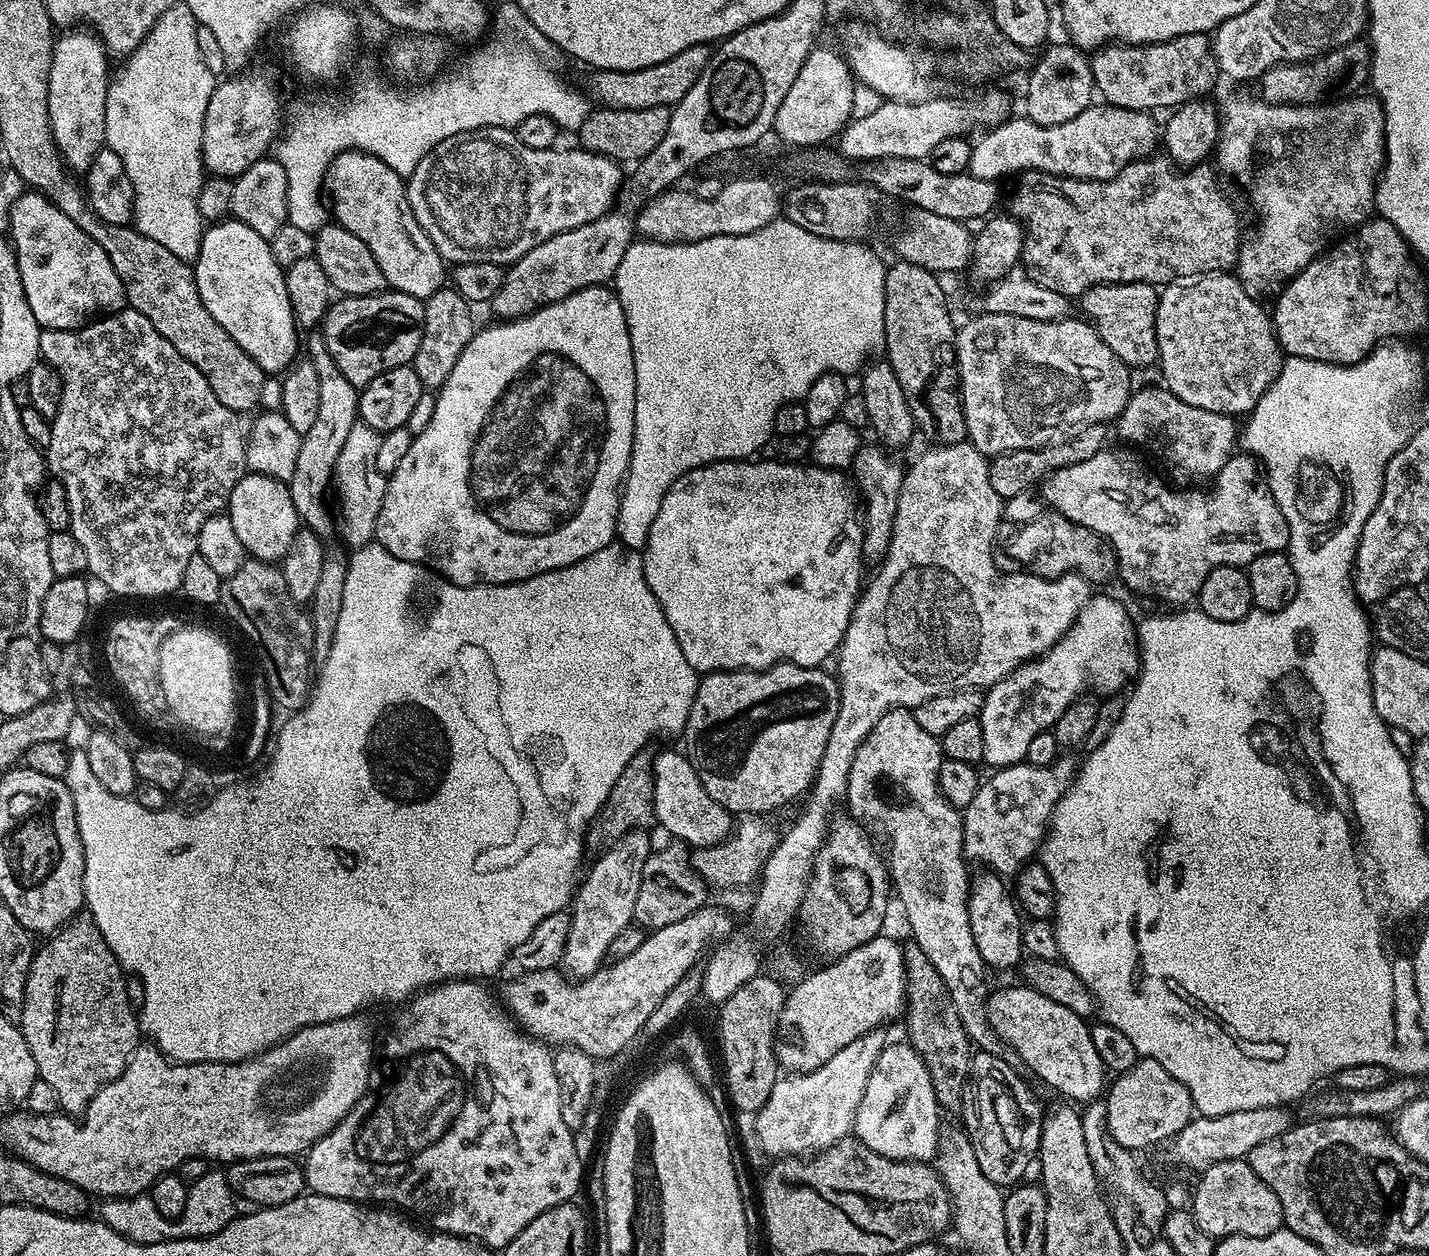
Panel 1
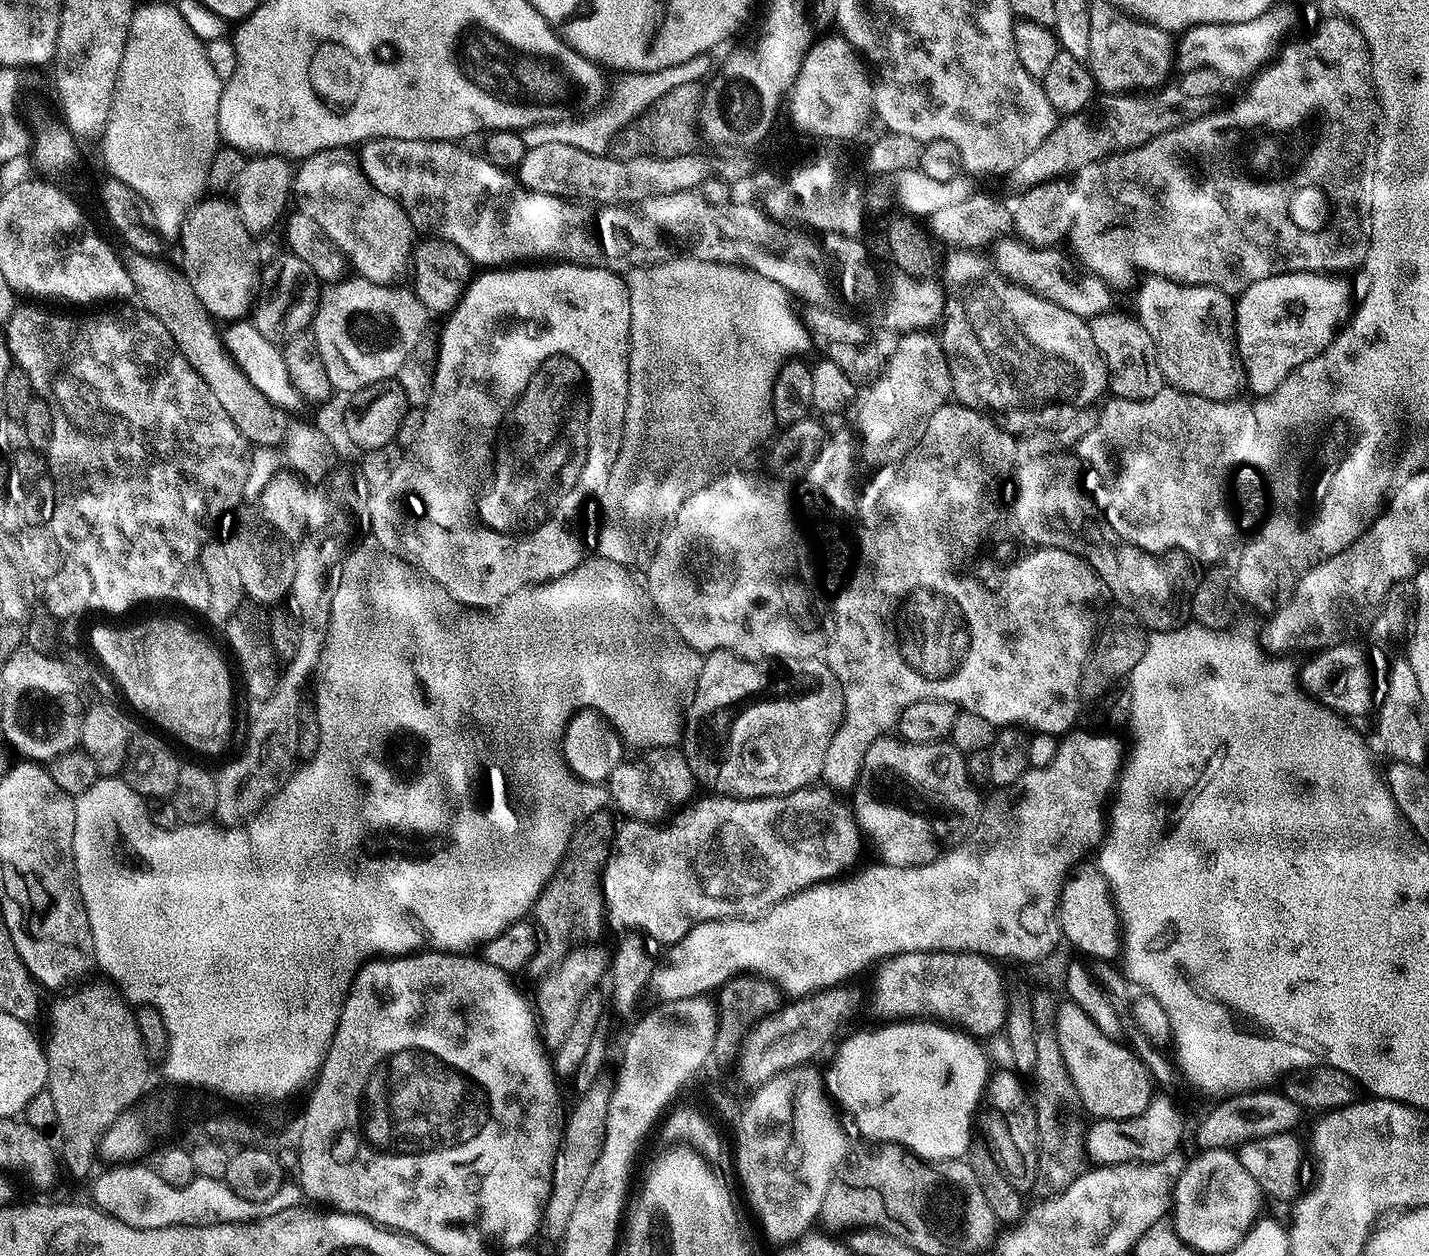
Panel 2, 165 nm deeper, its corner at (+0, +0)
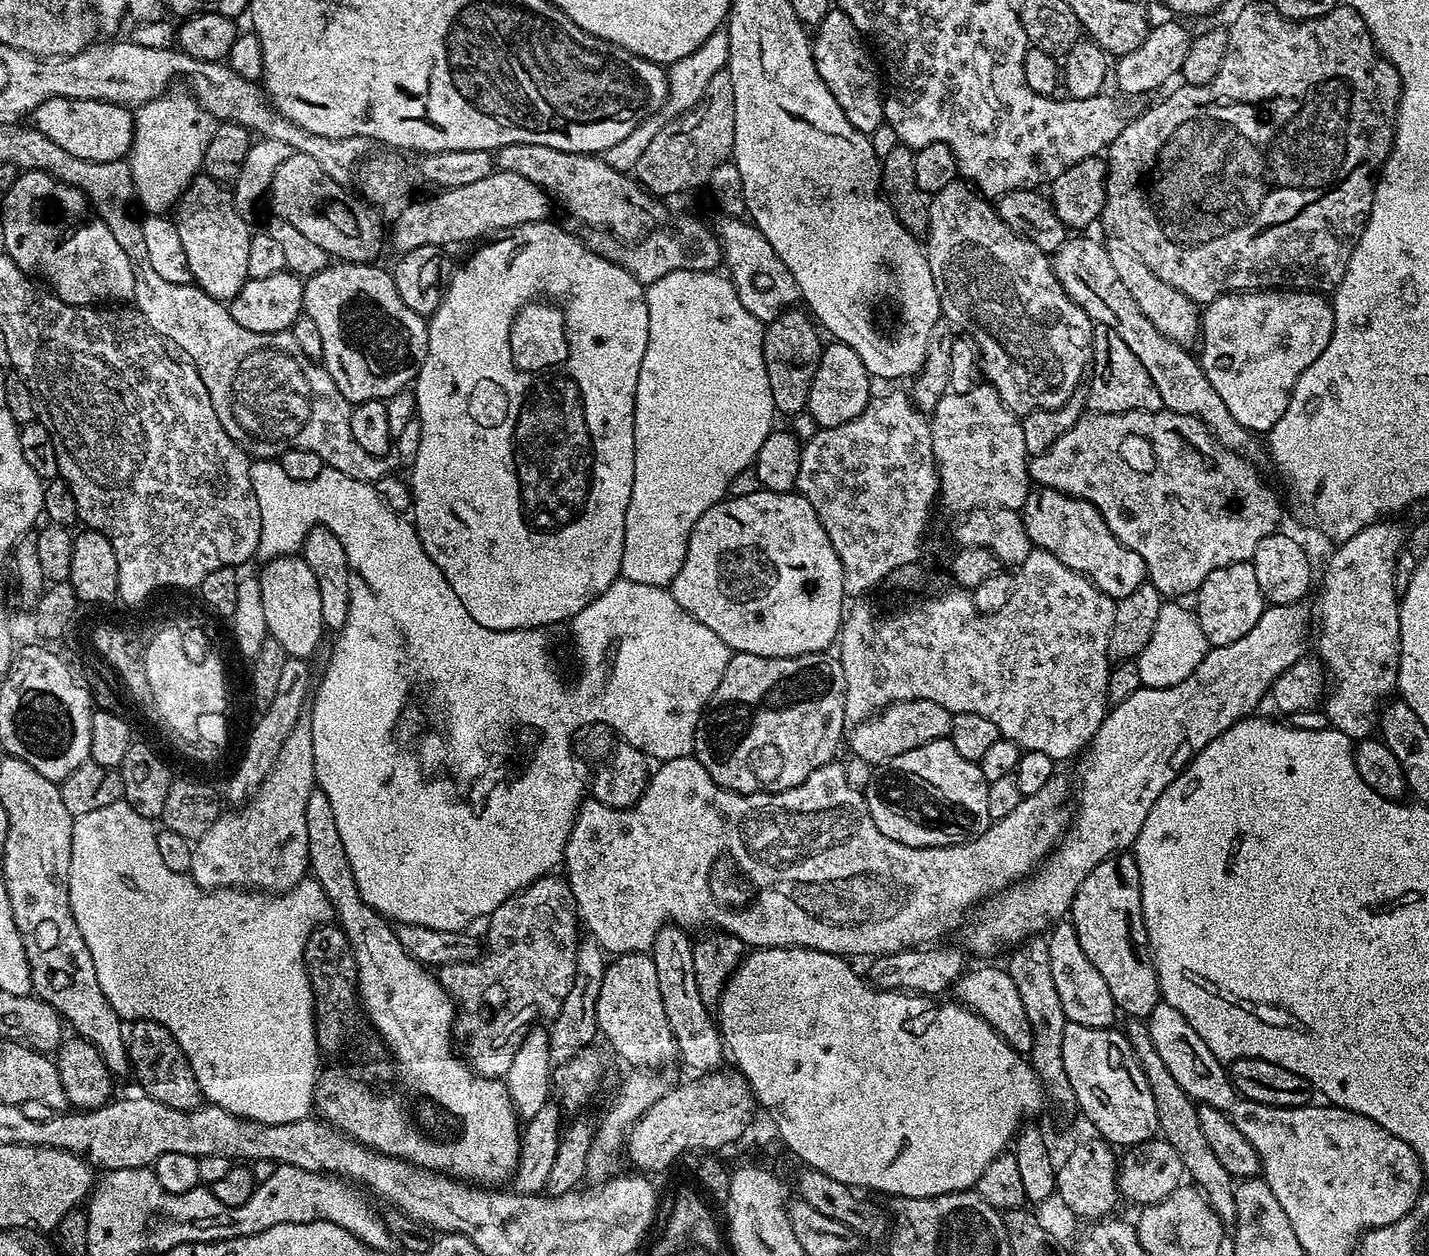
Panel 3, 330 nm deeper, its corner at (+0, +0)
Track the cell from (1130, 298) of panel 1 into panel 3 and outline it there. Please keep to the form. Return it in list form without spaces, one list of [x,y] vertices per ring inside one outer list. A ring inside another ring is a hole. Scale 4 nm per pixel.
[[[1097,323],[1092,329],[1092,359],[1087,384],[1086,404],[1093,413],[1158,412],[1164,408],[1158,386],[1146,372],[1146,366],[1138,362],[1138,354],[1134,354],[1134,350],[1130,350],[1114,330],[1102,323]]]

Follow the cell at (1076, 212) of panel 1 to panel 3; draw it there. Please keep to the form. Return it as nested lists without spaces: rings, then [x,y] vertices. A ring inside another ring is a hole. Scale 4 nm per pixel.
[[[1271,2],[1264,4],[1248,4],[1236,16],[1236,21],[1232,24],[1228,36],[1232,39],[1233,48],[1229,52],[1223,53],[1218,74],[1210,82],[1205,84],[1185,84],[1181,83],[1180,88],[1176,88],[1161,104],[1153,106],[1149,112],[1141,114],[1137,120],[1129,119],[1125,123],[1122,134],[1114,138],[1112,145],[1106,150],[1106,167],[1108,178],[1106,181],[1106,191],[1104,194],[1104,208],[1102,211],[1102,221],[1110,231],[1116,232],[1116,236],[1129,252],[1135,252],[1137,256],[1146,258],[1147,263],[1154,266],[1154,271],[1162,282],[1174,286],[1184,296],[1191,297],[1197,305],[1207,306],[1219,296],[1224,296],[1227,292],[1247,292],[1249,290],[1315,290],[1321,294],[1331,293],[1342,282],[1346,274],[1346,266],[1350,266],[1350,258],[1358,246],[1358,242],[1364,233],[1364,227],[1368,224],[1368,215],[1372,209],[1372,199],[1376,193],[1376,181],[1378,173],[1384,167],[1384,162],[1388,158],[1388,149],[1392,146],[1392,134],[1396,122],[1396,105],[1400,103],[1400,78],[1395,68],[1383,59],[1377,49],[1375,40],[1368,32],[1366,22],[1354,11],[1353,8],[1337,6],[1332,8],[1326,15],[1319,16],[1313,20],[1287,20],[1282,13]]]

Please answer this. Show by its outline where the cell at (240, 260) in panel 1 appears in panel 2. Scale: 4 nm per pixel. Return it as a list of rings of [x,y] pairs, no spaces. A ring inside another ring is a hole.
[[[201,199],[188,215],[178,247],[184,255],[184,277],[190,286],[194,286],[194,294],[209,316],[220,322],[240,322],[253,311],[258,295],[258,261],[254,251],[254,236],[246,230],[240,211],[231,199]]]

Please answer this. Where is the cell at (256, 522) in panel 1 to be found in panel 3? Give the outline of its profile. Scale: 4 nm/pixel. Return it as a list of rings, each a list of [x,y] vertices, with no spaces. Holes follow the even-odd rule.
[[[289,554],[273,556],[265,568],[259,569],[262,586],[262,611],[266,614],[267,635],[277,640],[280,649],[289,657],[296,658],[308,648],[320,644],[320,634],[324,632],[322,618],[322,598],[314,570],[304,560],[303,555]]]

